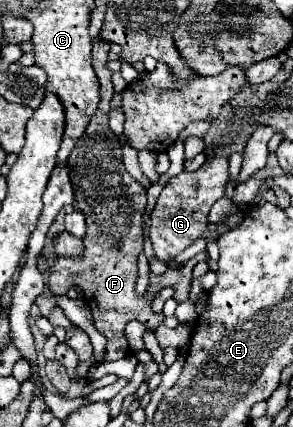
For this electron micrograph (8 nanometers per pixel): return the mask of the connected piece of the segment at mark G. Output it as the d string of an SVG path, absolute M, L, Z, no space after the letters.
M212 157L198 171L194 173L182 171L180 175L172 177L166 183L152 211L152 227L150 227L154 255L160 261L172 263L174 257L178 257L186 247L190 247L202 235L202 231L206 229L208 211L218 199L224 197L228 183L230 183L228 157Z

